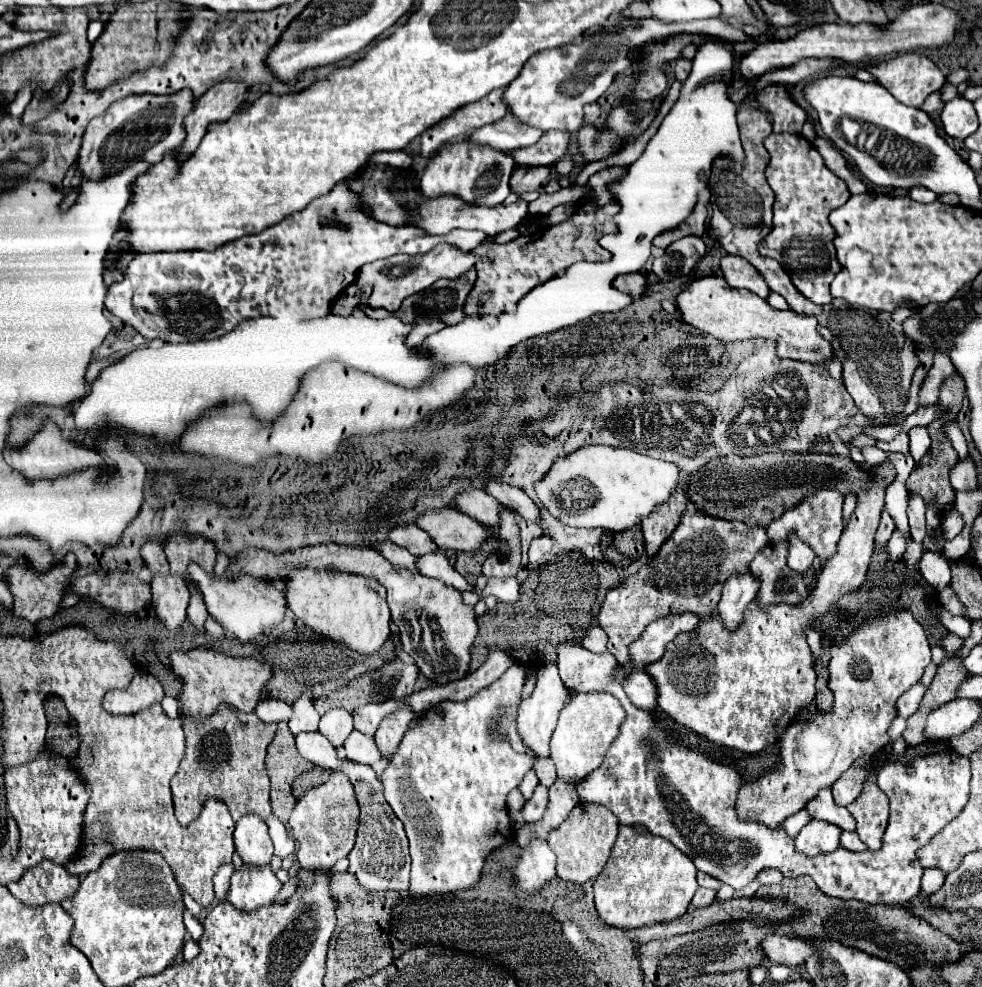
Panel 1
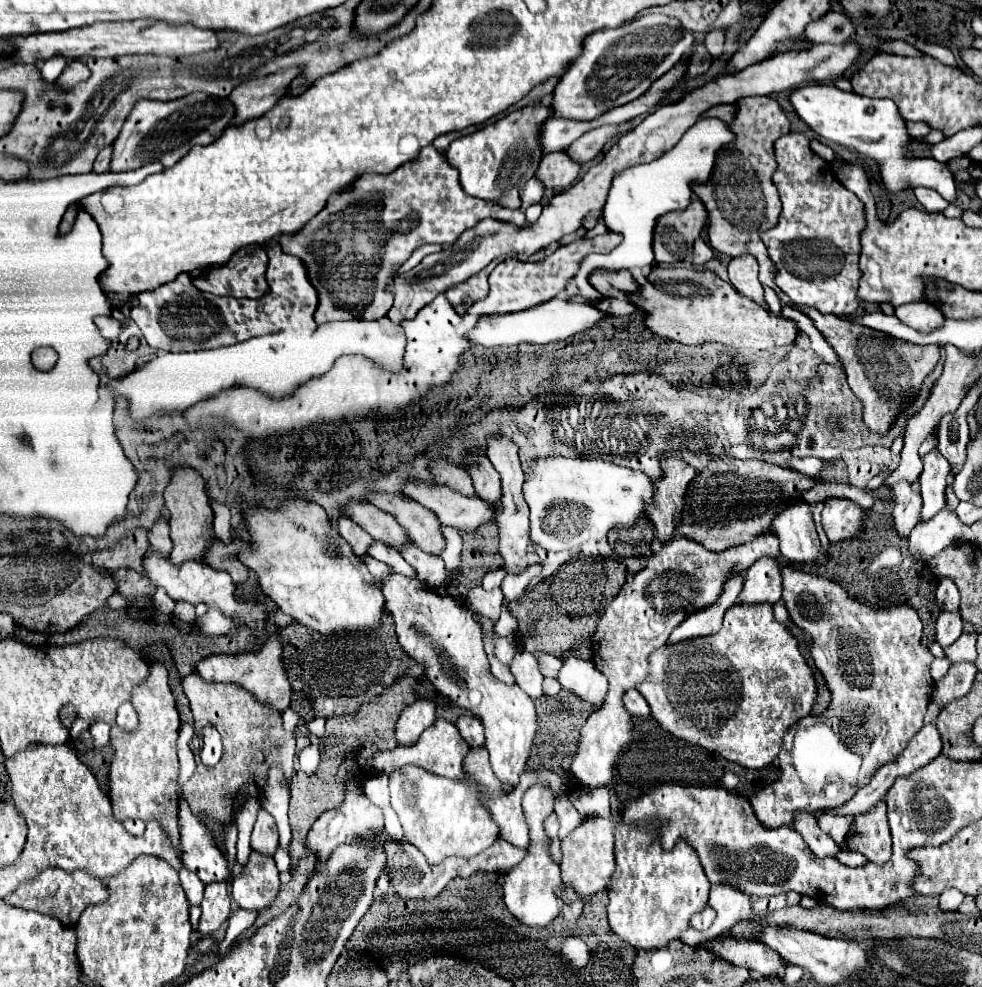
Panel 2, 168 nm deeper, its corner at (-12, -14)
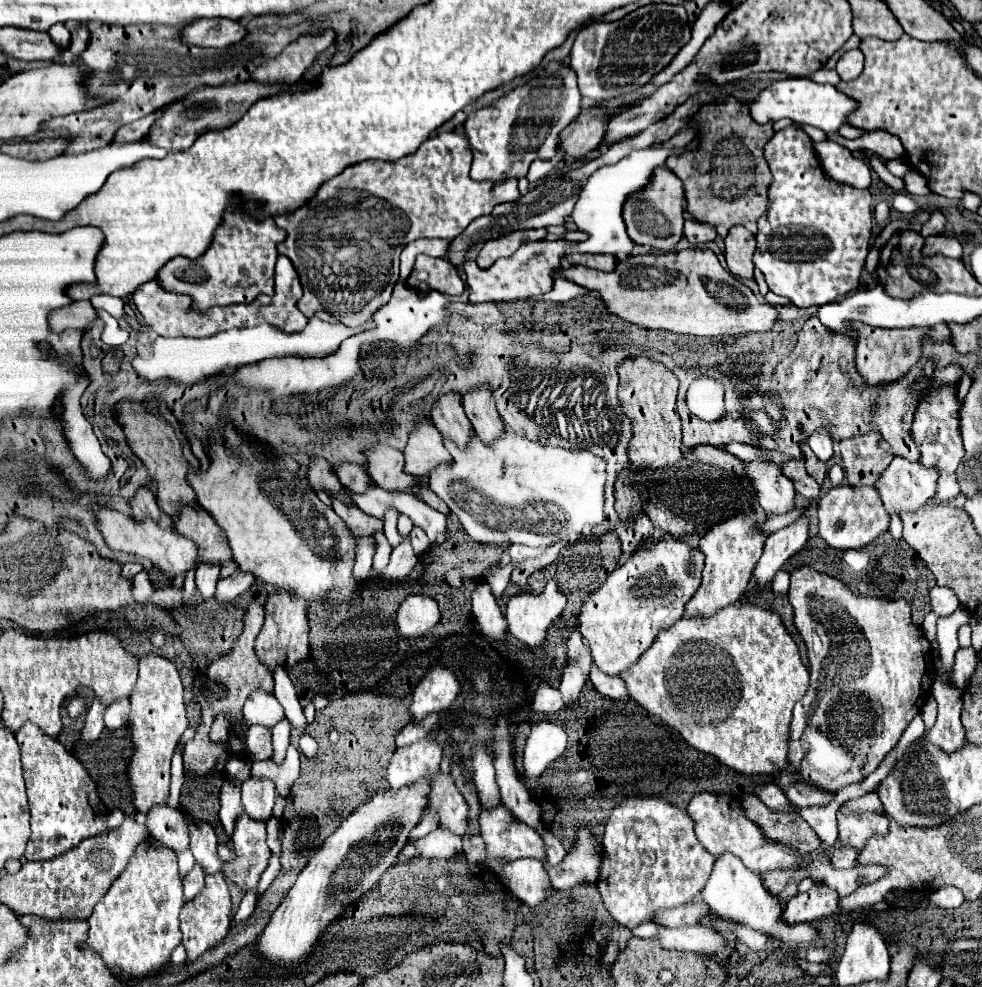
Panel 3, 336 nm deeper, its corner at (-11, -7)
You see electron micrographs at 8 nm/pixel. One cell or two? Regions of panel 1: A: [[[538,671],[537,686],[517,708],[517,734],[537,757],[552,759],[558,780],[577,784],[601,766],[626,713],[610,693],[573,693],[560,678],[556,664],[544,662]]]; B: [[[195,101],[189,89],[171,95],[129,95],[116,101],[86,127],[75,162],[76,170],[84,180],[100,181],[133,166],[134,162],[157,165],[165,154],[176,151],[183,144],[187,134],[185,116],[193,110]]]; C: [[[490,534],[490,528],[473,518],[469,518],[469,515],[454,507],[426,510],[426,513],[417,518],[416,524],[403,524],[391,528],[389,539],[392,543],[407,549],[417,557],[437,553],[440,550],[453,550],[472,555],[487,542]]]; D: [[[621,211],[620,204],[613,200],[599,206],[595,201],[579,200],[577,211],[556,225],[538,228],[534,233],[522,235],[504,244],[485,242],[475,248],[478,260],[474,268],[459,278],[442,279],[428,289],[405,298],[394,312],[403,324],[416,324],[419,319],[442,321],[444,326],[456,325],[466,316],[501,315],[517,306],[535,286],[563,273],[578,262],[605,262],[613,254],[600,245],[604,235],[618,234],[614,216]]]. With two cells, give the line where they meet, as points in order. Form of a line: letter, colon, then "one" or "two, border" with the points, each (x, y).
A: two, border (573, 693), (558, 714), (557, 722), (552, 730), (549, 740), (550, 756)
B: one
C: two, border (416, 523), (429, 535), (440, 549)
D: two, border (474, 267), (475, 280), (463, 305), (463, 312), (466, 315)

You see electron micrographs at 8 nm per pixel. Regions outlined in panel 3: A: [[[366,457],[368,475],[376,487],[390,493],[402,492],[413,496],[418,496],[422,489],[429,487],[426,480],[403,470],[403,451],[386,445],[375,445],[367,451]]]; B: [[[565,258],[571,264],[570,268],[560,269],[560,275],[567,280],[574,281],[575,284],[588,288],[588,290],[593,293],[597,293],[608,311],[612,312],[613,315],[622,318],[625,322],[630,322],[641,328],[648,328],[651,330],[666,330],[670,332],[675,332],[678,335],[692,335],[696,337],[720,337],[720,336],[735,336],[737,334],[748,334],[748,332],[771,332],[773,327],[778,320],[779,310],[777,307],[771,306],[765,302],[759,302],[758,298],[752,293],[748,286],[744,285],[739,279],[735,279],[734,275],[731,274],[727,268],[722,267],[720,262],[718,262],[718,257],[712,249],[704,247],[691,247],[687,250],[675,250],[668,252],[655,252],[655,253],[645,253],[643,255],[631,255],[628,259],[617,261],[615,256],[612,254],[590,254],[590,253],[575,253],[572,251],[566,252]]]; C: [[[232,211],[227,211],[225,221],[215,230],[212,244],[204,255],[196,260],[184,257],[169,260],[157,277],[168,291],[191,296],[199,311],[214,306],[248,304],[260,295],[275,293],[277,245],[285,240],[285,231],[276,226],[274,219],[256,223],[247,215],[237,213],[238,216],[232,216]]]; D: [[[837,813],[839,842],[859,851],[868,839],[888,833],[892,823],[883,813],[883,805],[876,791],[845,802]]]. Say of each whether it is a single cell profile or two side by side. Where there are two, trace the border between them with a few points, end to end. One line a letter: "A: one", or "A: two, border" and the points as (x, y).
A: one
B: two, border (617, 261), (615, 269), (609, 272), (576, 264), (571, 265)
C: one
D: two, border (882, 813), (877, 810), (869, 810), (850, 814), (838, 814)

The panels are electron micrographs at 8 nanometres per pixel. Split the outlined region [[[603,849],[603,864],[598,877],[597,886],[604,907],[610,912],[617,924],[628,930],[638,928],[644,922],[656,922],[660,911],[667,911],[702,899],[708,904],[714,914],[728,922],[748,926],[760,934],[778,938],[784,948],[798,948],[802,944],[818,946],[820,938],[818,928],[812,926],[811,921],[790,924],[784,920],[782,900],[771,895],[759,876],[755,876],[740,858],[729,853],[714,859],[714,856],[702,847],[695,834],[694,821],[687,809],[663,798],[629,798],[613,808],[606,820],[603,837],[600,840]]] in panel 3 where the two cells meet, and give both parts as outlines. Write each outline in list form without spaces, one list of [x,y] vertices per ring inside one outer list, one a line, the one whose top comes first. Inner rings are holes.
[[[629,798],[620,802],[606,820],[600,845],[603,849],[603,864],[597,886],[604,907],[617,924],[630,931],[644,922],[656,922],[660,911],[684,907],[699,899],[715,863],[714,856],[698,840],[694,821],[687,809],[663,798]]]
[[[729,853],[715,859],[713,870],[710,873],[708,883],[705,884],[701,897],[709,909],[714,914],[728,922],[748,926],[760,934],[778,938],[784,948],[798,948],[802,944],[808,946],[818,946],[817,940],[820,938],[818,928],[812,926],[811,921],[802,921],[790,924],[784,920],[784,909],[782,900],[778,896],[771,895],[767,887],[762,883],[759,876],[755,876],[740,858]]]

